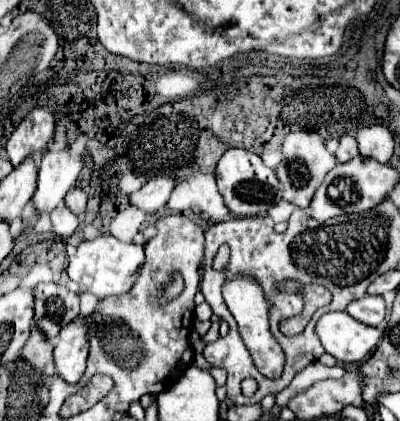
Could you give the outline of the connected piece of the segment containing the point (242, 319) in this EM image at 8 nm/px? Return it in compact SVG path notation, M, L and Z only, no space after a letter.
M235 277L233 281L227 281L223 285L223 299L231 311L231 315L235 317L237 325L239 325L239 335L245 343L245 347L249 349L255 367L259 369L259 373L263 373L265 377L279 377L283 371L283 363L285 363L285 355L279 347L279 343L275 341L275 337L269 331L269 303L261 291L261 287L247 277Z

